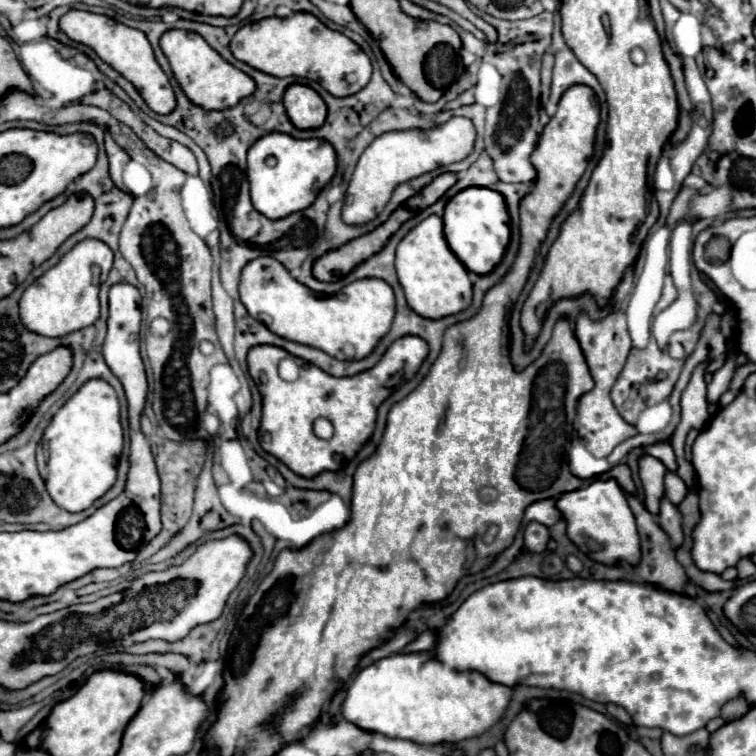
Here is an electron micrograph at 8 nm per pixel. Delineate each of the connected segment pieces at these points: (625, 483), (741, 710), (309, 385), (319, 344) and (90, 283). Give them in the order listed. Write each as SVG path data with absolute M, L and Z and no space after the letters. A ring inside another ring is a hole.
M624 463L617 465L612 469L600 476L598 479L615 478L624 492L635 495L637 492L635 483L632 483L632 475L630 475L630 469Z
M736 697L736 701L728 701L728 705L724 705L724 709L720 711L720 717L724 721L738 719L738 717L742 717L748 711L748 707L750 705L744 701L744 697Z
M404 335L396 339L382 359L368 371L352 377L332 377L312 363L292 357L288 351L276 345L256 345L248 351L248 369L262 393L262 425L260 445L270 455L278 457L294 473L302 477L316 477L322 471L338 471L338 457L350 459L370 439L376 421L378 405L392 393L390 381L402 373L404 365L422 365L428 355L428 345L416 335ZM284 357L292 357L300 365L296 381L288 383L278 375L278 363ZM318 417L326 417L334 425L330 439L318 439L312 425Z
M256 257L242 269L240 299L250 317L262 321L272 333L294 343L316 347L340 361L368 357L388 333L396 311L392 287L376 281L376 277L352 281L340 289L340 295L320 295L292 279L286 267L274 257Z
M84 239L76 243L66 255L60 257L60 261L52 269L48 269L42 277L26 287L20 299L22 323L30 331L46 337L62 337L66 333L94 325L100 315L98 289L108 269L112 267L112 259L112 249L100 239ZM94 267L102 269L98 281L94 281Z

